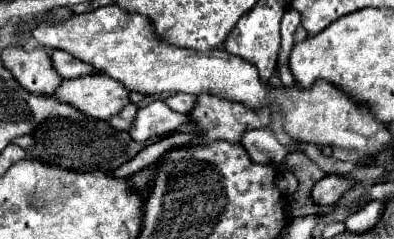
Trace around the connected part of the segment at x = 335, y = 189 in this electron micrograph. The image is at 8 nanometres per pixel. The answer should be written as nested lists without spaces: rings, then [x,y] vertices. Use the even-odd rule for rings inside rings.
[[[327,175],[321,181],[313,185],[311,199],[315,205],[331,205],[335,203],[347,189],[351,187],[349,177],[339,177],[339,175]]]

